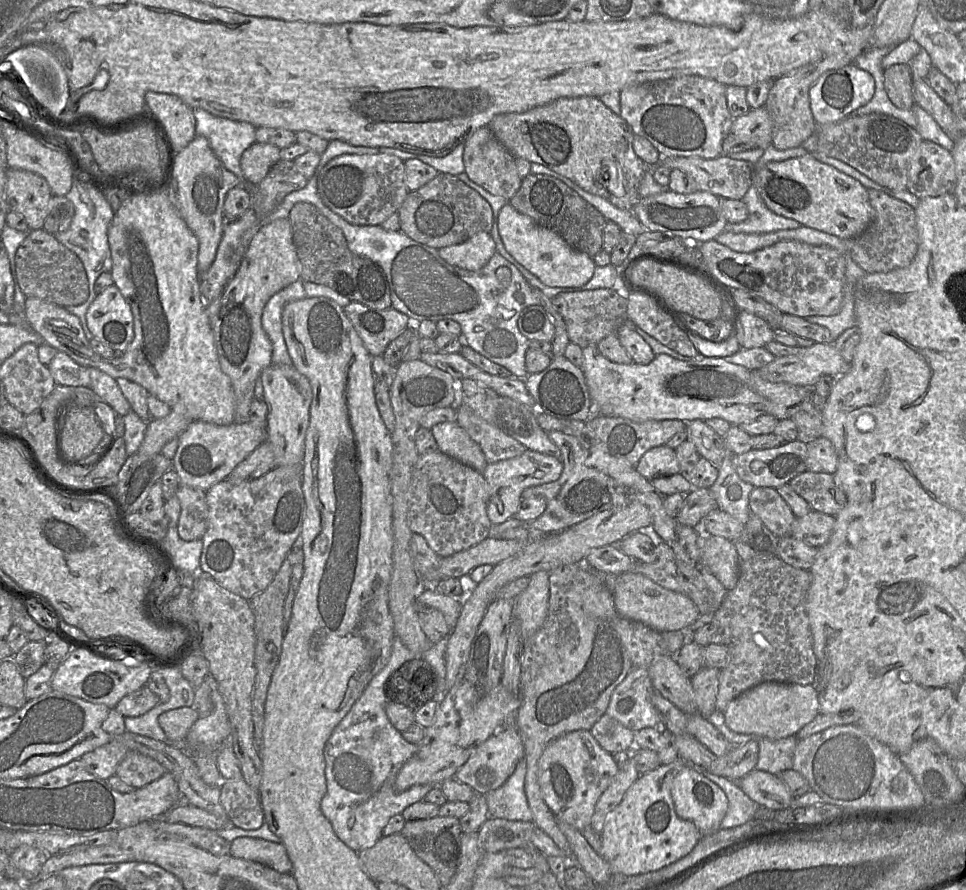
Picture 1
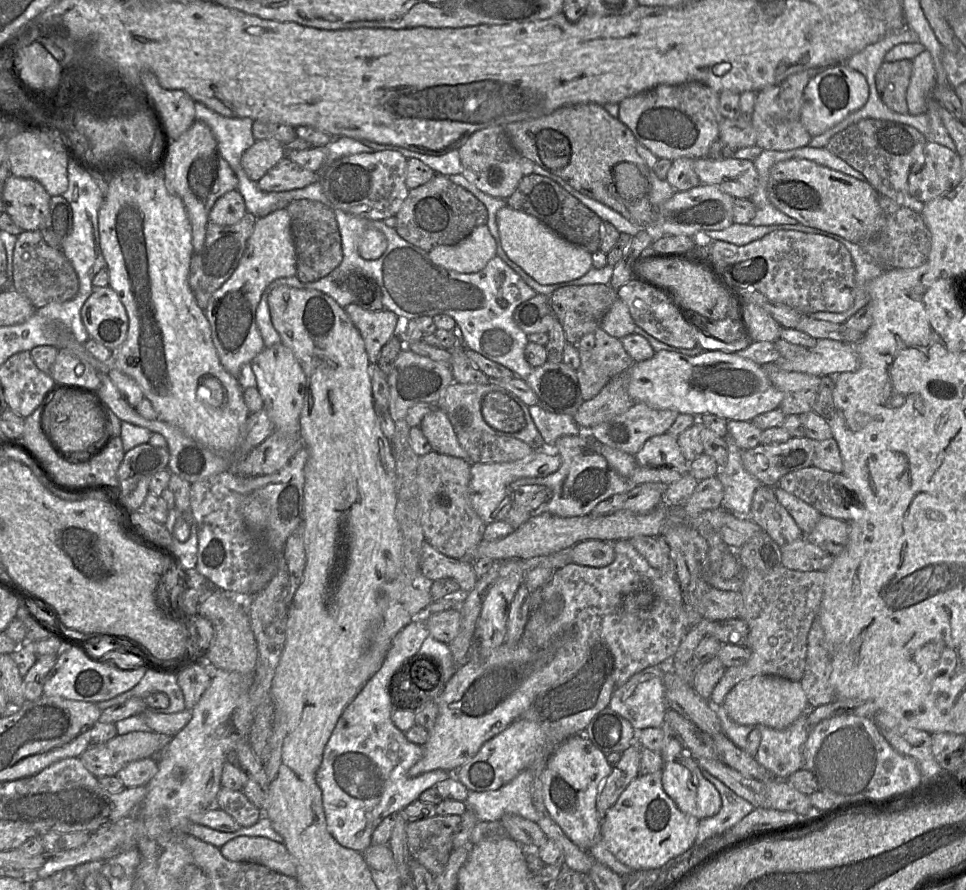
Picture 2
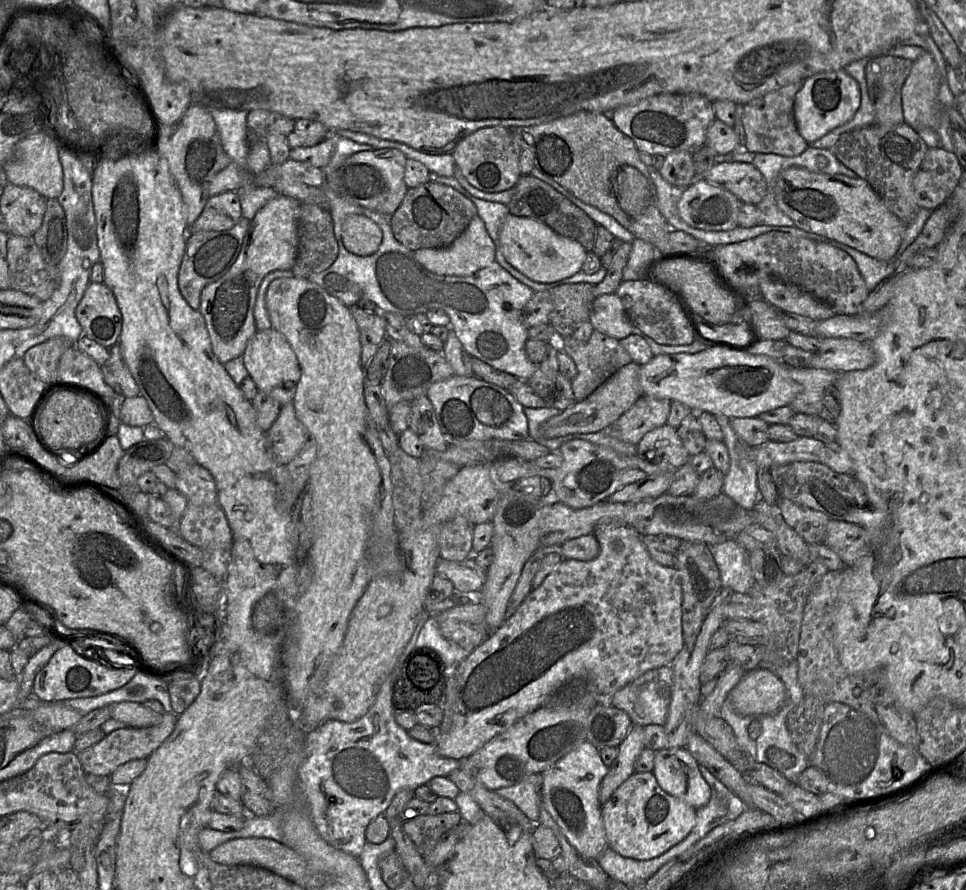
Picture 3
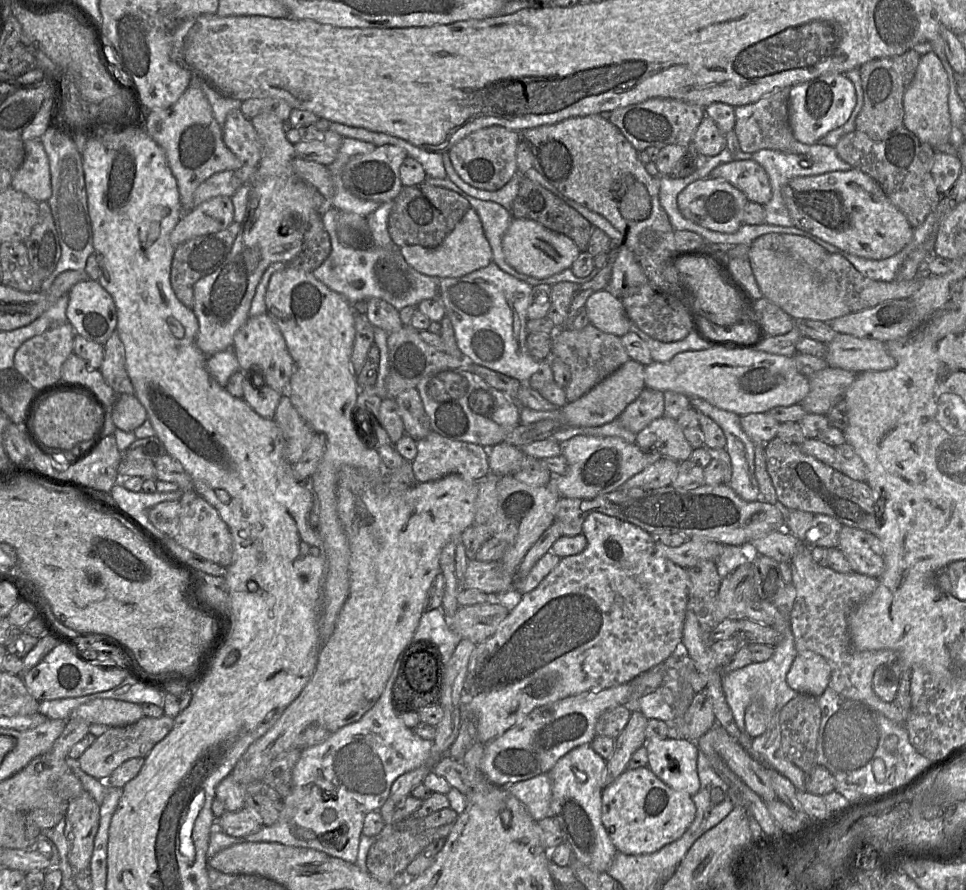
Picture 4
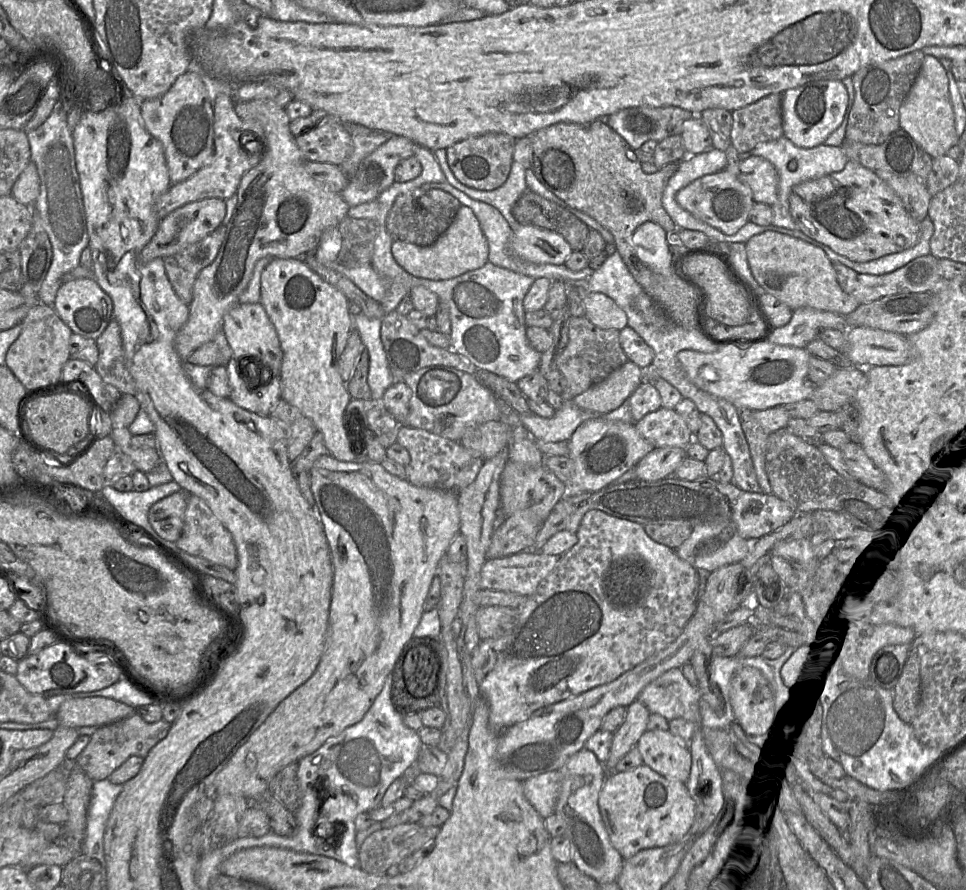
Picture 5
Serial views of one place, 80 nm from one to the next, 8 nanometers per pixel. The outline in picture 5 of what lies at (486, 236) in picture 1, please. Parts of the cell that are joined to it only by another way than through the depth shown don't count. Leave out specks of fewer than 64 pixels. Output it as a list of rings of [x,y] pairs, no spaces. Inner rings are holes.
[[[462,205],[453,223],[433,245],[418,246],[408,242],[393,241],[391,253],[396,263],[414,277],[447,280],[484,266],[488,262],[489,246],[473,210]]]

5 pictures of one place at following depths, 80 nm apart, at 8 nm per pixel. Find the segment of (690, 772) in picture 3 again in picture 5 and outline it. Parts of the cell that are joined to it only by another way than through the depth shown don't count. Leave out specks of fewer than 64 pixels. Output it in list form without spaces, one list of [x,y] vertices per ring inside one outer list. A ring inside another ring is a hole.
[[[646,730],[639,738],[636,748],[641,753],[643,764],[666,778],[683,783],[687,782],[692,762],[688,743],[684,744],[671,734],[669,730]]]

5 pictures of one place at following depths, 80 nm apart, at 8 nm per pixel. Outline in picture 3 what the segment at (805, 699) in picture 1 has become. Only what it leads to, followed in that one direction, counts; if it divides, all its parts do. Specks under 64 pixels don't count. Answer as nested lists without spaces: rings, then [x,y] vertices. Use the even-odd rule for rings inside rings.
[[[747,671],[729,692],[734,710],[742,716],[761,717],[779,711],[787,701],[783,682],[771,671]]]

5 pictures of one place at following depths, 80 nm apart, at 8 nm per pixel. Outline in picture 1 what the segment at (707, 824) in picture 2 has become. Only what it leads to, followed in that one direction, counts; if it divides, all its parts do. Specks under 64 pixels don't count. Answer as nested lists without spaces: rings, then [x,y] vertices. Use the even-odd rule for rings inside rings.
[[[714,774],[713,781],[722,789],[728,799],[728,809],[721,821],[720,829],[741,826],[754,818],[758,805],[742,791],[737,781]]]

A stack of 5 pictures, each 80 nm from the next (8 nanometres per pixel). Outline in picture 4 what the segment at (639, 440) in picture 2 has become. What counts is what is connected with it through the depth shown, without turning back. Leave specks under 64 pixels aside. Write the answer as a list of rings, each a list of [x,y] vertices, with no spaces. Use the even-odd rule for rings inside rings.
[[[645,387],[616,420],[637,434],[662,416],[664,416],[663,392]]]

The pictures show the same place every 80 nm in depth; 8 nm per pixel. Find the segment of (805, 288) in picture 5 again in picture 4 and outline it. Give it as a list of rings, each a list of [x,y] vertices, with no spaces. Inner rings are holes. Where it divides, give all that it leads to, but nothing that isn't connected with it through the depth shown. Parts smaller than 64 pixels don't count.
[[[767,233],[755,239],[749,246],[748,259],[756,283],[763,297],[780,307],[792,319],[829,321],[851,313],[851,309],[840,297],[840,292],[826,268],[828,252],[812,240],[792,234]]]

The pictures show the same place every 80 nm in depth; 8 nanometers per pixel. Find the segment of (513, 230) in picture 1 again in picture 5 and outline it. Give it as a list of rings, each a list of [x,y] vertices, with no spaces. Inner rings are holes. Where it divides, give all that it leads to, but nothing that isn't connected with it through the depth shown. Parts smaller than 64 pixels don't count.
[[[520,224],[510,240],[511,253],[536,264],[565,264],[572,254],[570,244],[560,234],[532,225]]]

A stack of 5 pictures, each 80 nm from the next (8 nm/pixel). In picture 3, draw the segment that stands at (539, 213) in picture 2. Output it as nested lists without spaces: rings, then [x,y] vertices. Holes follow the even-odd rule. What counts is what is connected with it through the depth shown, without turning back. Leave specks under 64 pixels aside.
[[[531,174],[521,175],[514,188],[515,193],[507,205],[511,214],[540,221],[559,235],[579,242],[587,252],[592,252],[598,224],[581,208],[572,203],[550,184]]]

